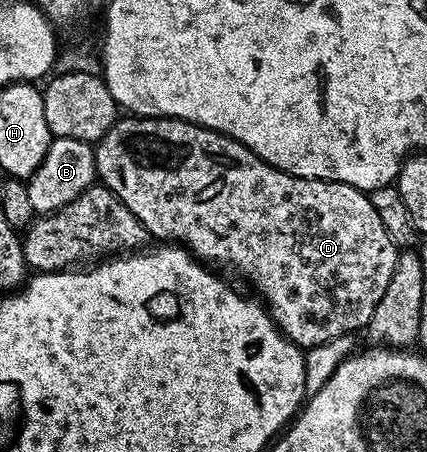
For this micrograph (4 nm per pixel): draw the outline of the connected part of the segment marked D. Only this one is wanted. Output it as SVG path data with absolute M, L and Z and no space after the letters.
M121 116L109 127L108 134L95 142L94 148L97 178L108 186L108 190L118 200L126 203L126 207L144 224L153 238L160 237L156 239L179 243L201 262L211 263L213 266L233 265L257 289L255 292L266 306L272 322L292 344L300 346L301 350L307 351L316 345L333 341L335 337L351 334L351 329L363 330L374 315L374 307L378 307L378 299L386 295L390 275L394 275L398 250L390 235L386 235L386 227L382 227L382 219L378 219L378 211L374 211L371 196L365 190L355 189L341 181L319 181L313 177L295 177L284 173L265 163L261 157L251 153L234 138L215 133L214 130L194 121L181 121L175 117Z

